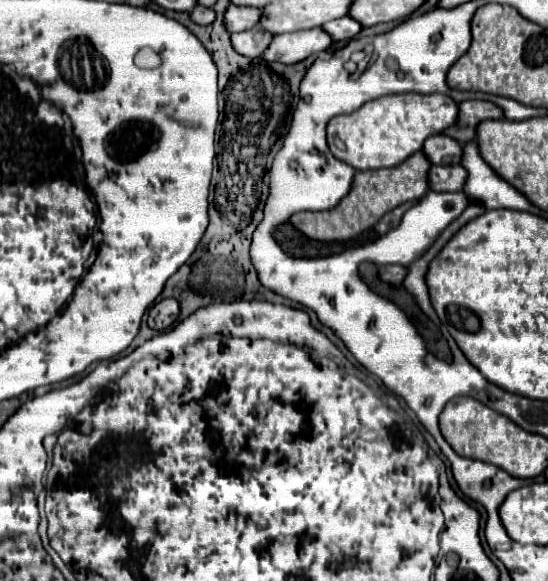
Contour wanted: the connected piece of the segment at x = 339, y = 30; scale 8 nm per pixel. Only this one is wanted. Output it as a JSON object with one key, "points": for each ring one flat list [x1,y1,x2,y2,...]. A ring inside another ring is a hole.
{"points":[[344,16,340,20,332,20,332,22,324,24,324,32,328,32,328,36,332,36,334,42,352,40,354,36,358,36,360,30,362,30,362,26,358,22,354,22,350,16]]}

